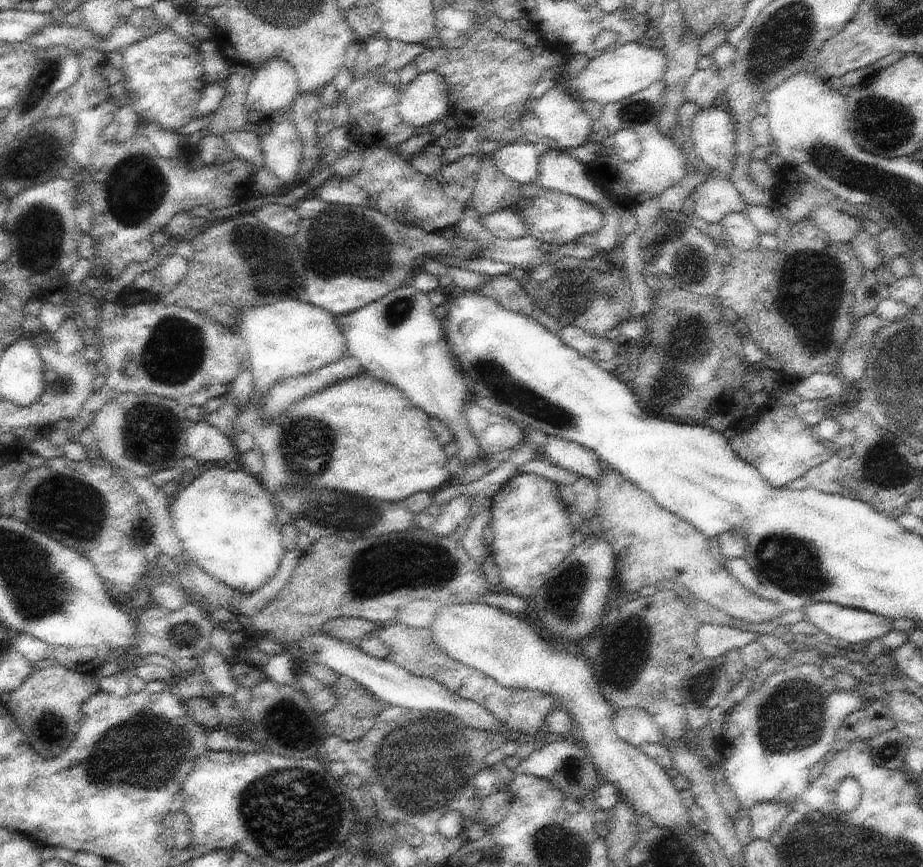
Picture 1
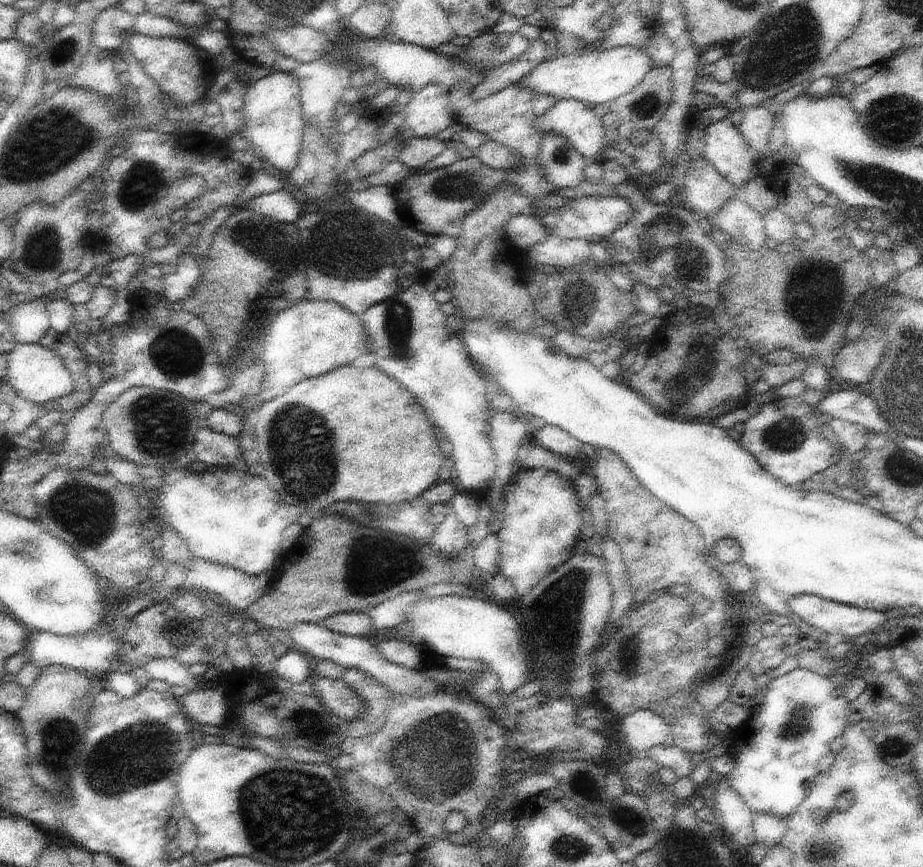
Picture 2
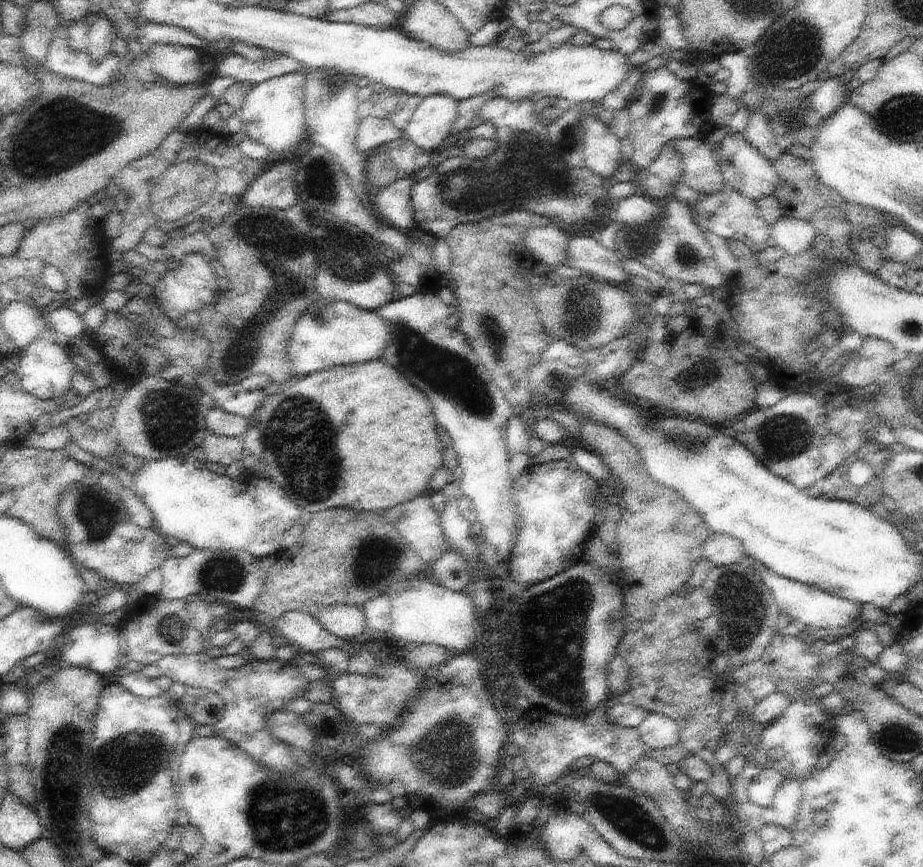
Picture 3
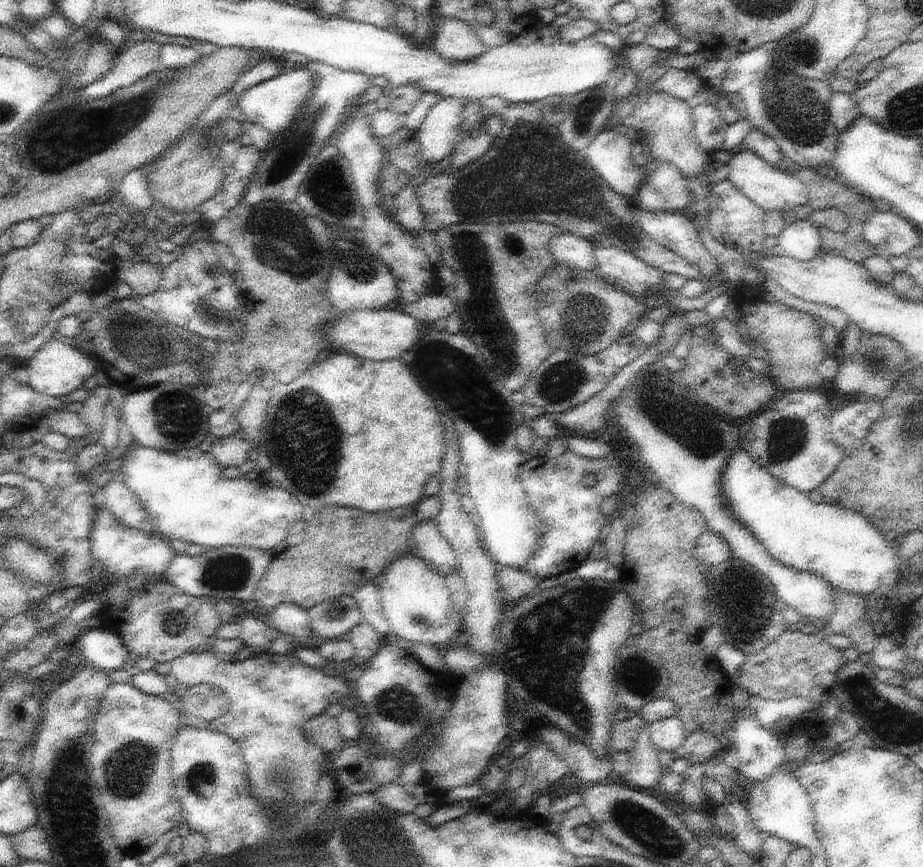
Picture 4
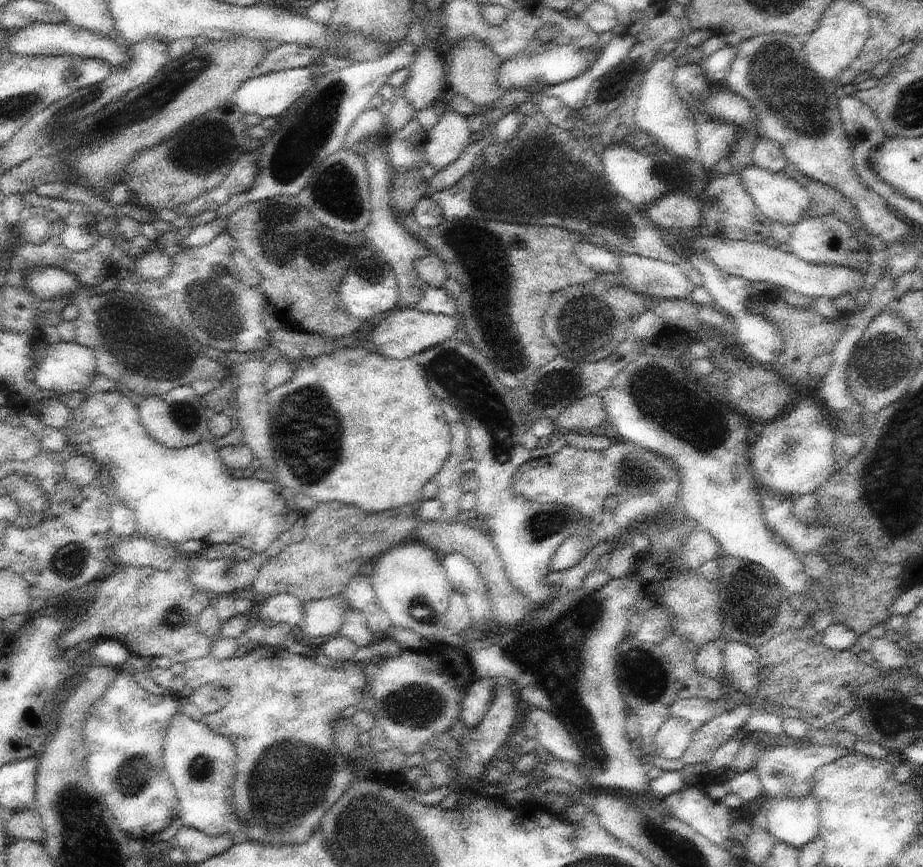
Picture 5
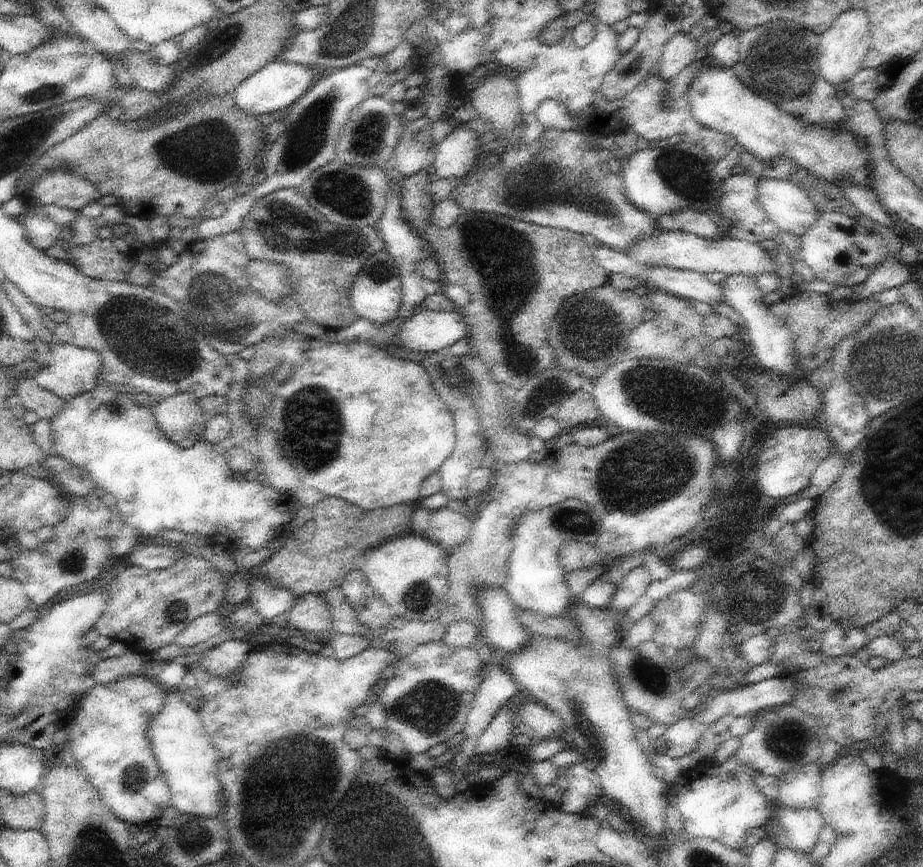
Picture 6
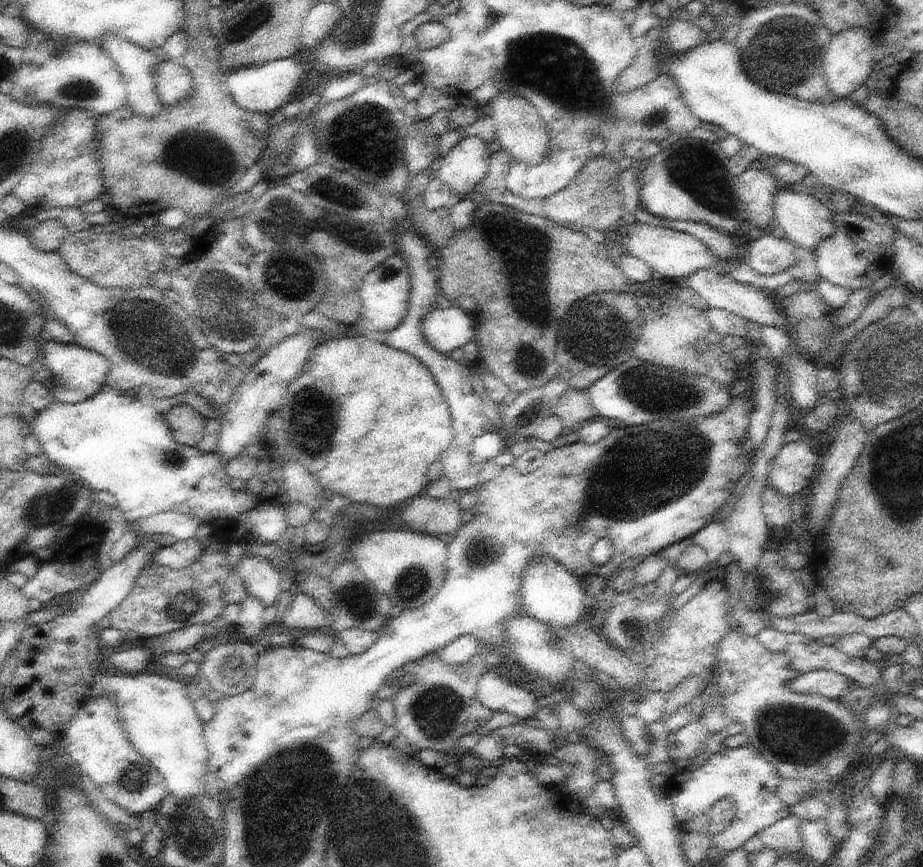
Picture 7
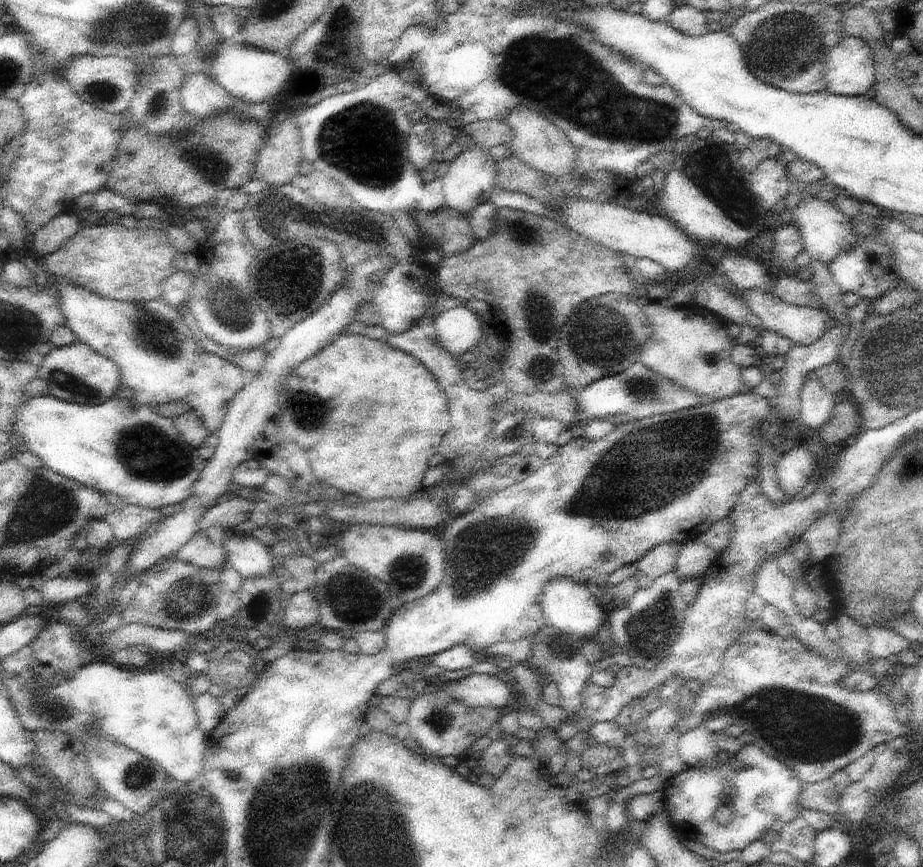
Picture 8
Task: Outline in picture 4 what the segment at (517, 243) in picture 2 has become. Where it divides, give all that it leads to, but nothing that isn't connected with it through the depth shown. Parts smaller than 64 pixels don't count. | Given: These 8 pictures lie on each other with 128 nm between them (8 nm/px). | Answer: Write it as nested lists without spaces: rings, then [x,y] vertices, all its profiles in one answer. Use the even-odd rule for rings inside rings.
[[[564,232],[549,242],[548,248],[559,264],[569,269],[598,271],[598,261],[593,251],[593,240]]]

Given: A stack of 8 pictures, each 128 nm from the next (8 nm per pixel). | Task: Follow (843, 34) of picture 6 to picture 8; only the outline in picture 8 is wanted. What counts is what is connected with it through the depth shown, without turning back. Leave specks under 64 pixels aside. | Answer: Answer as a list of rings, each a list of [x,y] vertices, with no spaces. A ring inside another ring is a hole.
[[[844,37],[827,58],[827,89],[849,97],[866,95],[877,81],[872,49],[858,37]]]

